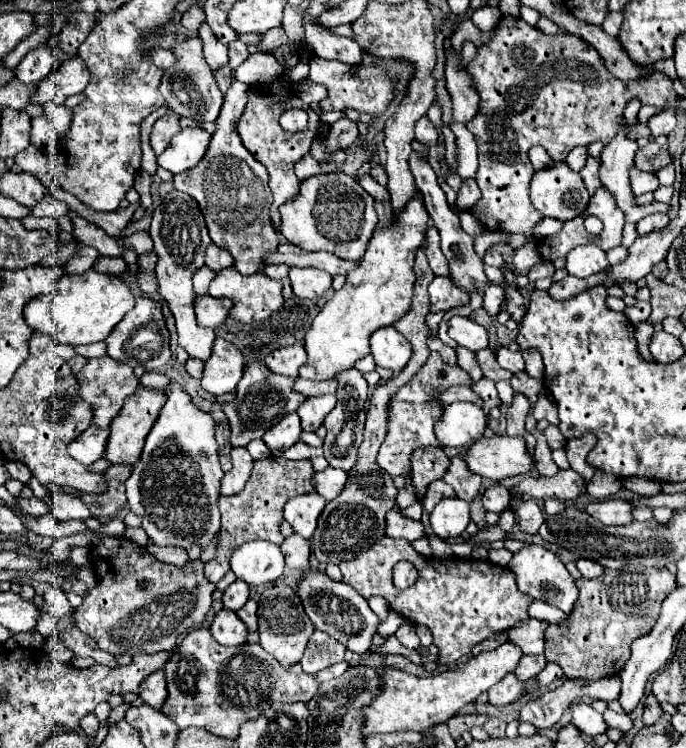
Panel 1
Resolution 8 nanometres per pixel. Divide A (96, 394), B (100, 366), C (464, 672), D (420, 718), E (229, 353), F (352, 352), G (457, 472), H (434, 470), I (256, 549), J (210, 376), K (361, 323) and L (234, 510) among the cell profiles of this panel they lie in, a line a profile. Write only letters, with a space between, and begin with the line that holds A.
A B
C D
E J
F K
G
H
I
L

